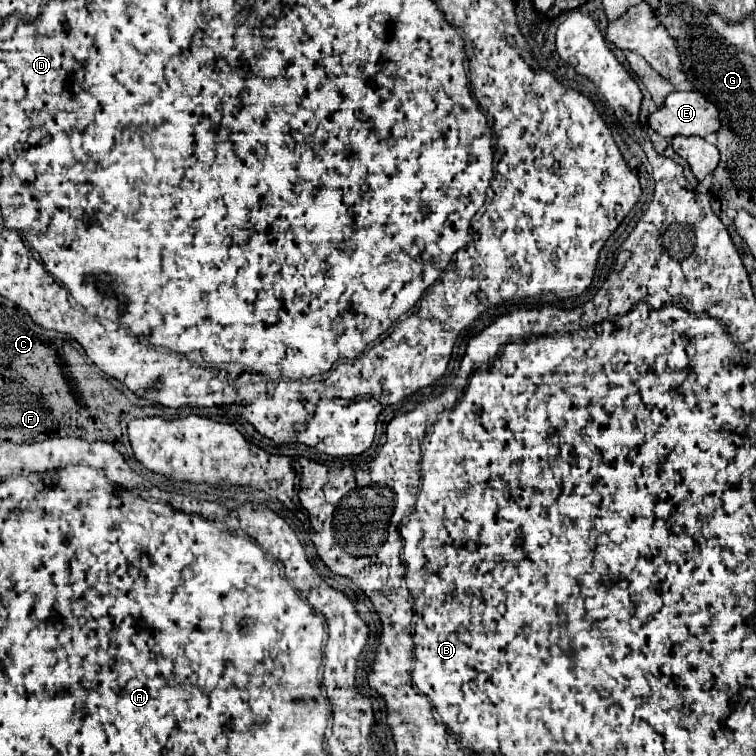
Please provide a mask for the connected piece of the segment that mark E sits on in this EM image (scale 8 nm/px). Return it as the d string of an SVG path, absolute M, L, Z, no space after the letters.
M671 92L657 112L649 114L649 126L665 136L705 136L719 130L719 112L699 92Z

